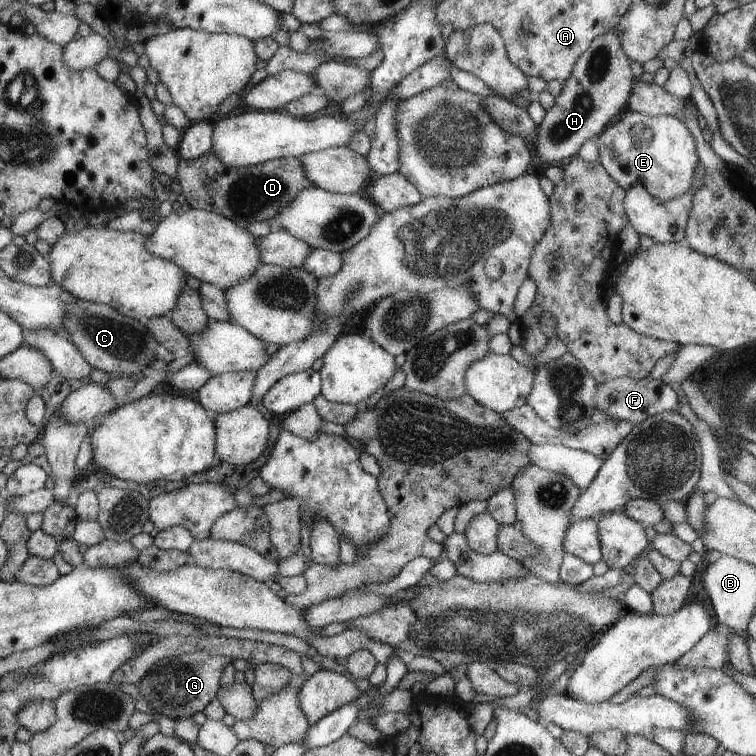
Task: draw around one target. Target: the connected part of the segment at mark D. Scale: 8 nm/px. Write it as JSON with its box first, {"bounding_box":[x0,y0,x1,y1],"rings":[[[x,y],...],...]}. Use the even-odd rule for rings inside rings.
{"bounding_box":[177,150,314,227],"rings":[[[211,150],[198,160],[179,160],[177,170],[178,190],[186,195],[192,208],[221,213],[236,224],[248,227],[252,222],[270,220],[282,208],[289,207],[302,191],[314,187],[306,178],[302,161],[296,158],[279,158],[264,164],[230,168]]]}

